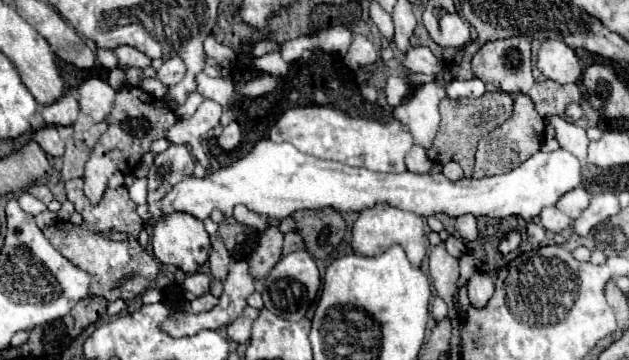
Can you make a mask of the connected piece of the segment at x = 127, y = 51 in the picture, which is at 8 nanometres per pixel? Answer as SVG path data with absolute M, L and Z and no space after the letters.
M118 46L116 50L116 56L120 60L122 66L138 66L138 68L148 68L150 66L150 58L146 54L142 54L140 50L132 48L132 46Z

